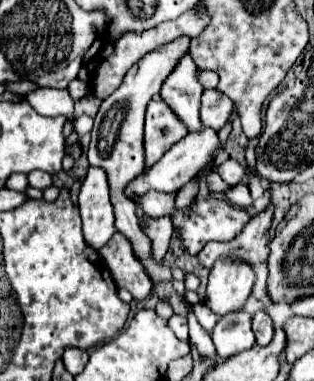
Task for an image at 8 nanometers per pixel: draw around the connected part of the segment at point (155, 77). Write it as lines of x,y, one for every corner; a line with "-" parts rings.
182,37
176,39
174,43
162,47
162,51
154,51
150,55
144,55
124,77
122,85
108,97
102,101
98,115
94,117
94,127
92,127
92,141
88,147
88,161
92,167
100,167
104,169
106,177
108,177
108,189
110,189
110,201
114,207
114,225
116,229
130,239
132,247
134,247
134,255
138,257
138,261
142,263
146,275
154,281
154,283
164,283
164,281
172,281
172,273
170,269
162,263
156,261
152,257
152,247
150,247
150,239
142,233
140,225
138,225
138,217
136,217
136,205
126,197
126,185
130,185
138,173
144,169
144,145
142,145
142,131
144,131
144,113
146,113
146,105
148,101
160,93
162,81
166,79
166,75
170,75
170,71
174,69
174,63
188,53
188,45
190,39

